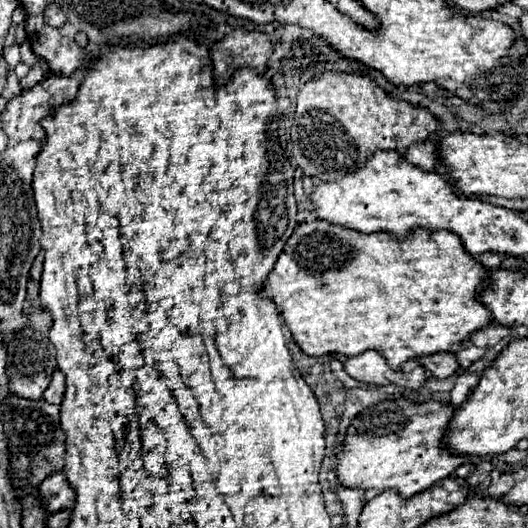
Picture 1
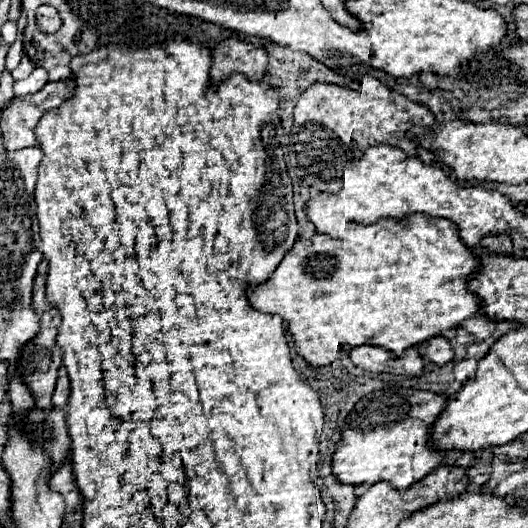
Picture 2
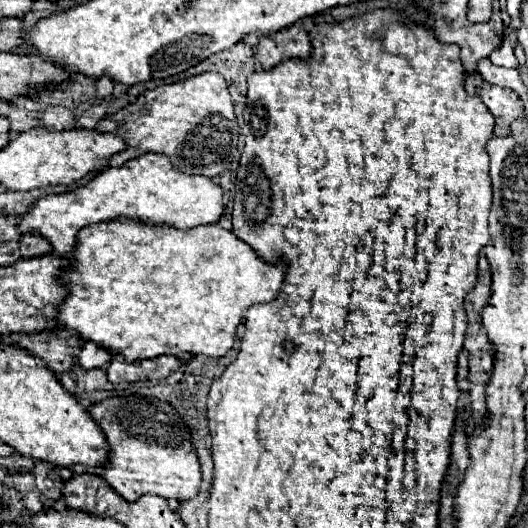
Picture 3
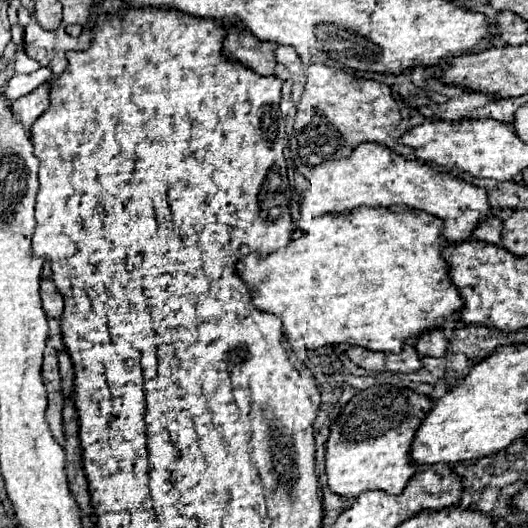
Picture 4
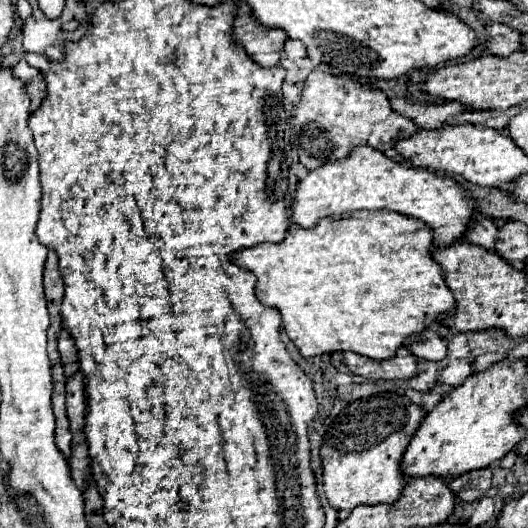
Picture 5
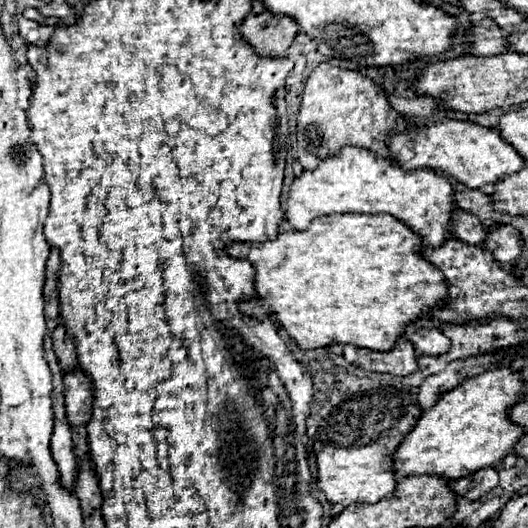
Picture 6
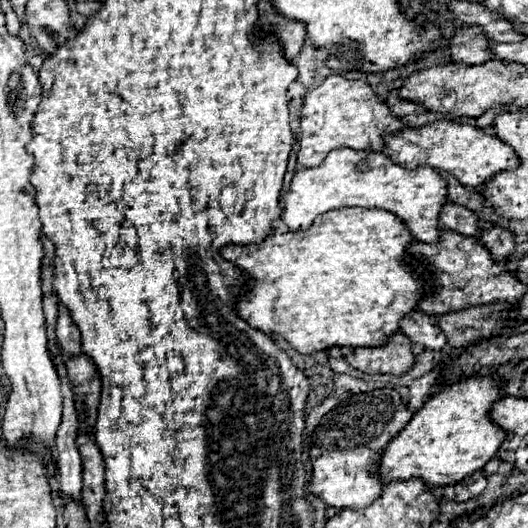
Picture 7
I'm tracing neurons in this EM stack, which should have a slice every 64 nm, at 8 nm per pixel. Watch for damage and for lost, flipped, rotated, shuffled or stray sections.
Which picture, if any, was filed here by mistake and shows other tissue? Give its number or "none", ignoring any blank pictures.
none

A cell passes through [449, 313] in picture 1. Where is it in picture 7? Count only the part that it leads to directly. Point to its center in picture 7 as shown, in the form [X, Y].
[344, 283]

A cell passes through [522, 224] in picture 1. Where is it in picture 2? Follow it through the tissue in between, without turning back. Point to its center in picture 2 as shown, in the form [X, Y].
[386, 183]

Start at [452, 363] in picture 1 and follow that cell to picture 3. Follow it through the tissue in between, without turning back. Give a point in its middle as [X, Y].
[91, 356]

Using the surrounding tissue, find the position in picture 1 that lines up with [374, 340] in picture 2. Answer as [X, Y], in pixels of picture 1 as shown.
[368, 348]

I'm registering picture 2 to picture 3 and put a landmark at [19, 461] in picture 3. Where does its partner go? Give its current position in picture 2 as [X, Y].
[508, 452]

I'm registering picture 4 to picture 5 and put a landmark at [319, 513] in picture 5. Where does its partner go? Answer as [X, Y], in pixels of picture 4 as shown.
[320, 505]

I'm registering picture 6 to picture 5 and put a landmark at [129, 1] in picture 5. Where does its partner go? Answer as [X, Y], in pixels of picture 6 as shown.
[127, 0]

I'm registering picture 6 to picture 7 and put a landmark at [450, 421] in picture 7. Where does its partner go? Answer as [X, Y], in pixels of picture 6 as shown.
[456, 420]

